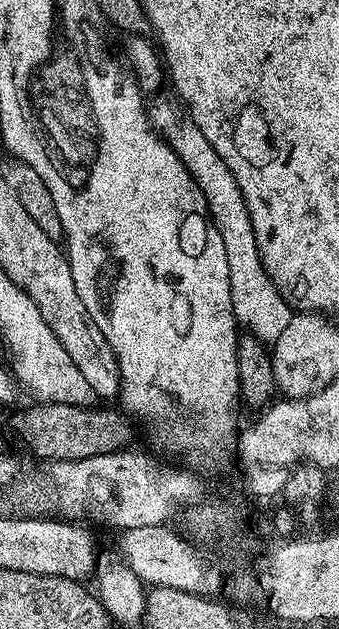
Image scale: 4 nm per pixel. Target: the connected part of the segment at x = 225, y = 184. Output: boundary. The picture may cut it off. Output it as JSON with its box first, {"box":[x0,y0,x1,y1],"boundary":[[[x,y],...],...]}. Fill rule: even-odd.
{"box":[147,97,294,344],"boundary":[[[153,97],[147,103],[148,120],[153,130],[167,141],[170,149],[178,156],[178,160],[186,164],[190,176],[196,181],[202,196],[208,202],[208,217],[222,236],[222,244],[226,246],[226,264],[230,264],[232,315],[237,323],[258,341],[265,344],[274,343],[278,336],[282,336],[286,324],[290,324],[294,310],[278,292],[266,268],[262,268],[250,212],[238,188],[238,180],[234,180],[230,168],[226,168],[226,160],[222,160],[218,152],[214,152],[210,140],[202,136],[202,132],[192,123],[192,119],[186,116],[185,111],[171,97],[160,97]]]}

